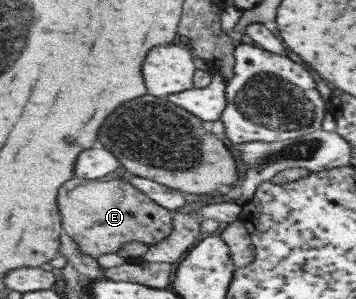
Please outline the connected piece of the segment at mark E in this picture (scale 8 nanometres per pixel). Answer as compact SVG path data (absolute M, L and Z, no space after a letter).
M111 176L85 179L71 178L57 190L62 233L69 236L82 255L96 260L100 254L115 253L121 244L130 242L154 245L165 239L172 230L172 215L166 208L147 198L130 182Z

